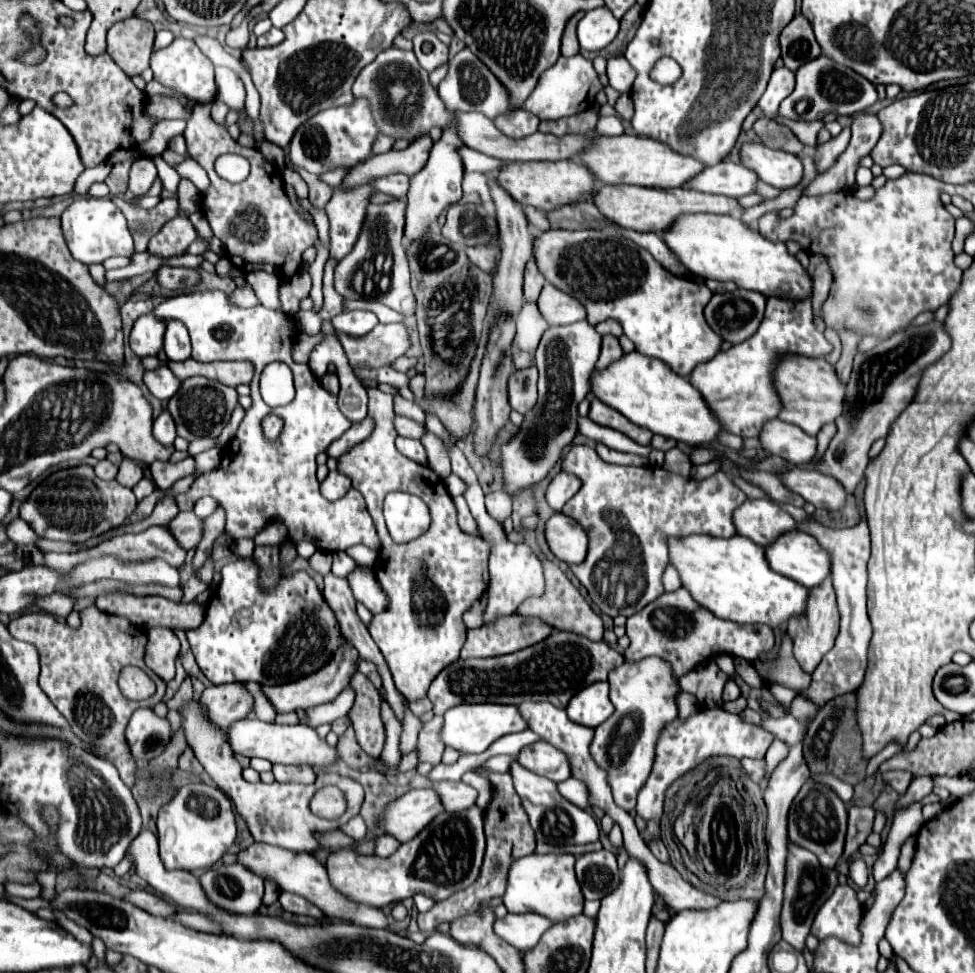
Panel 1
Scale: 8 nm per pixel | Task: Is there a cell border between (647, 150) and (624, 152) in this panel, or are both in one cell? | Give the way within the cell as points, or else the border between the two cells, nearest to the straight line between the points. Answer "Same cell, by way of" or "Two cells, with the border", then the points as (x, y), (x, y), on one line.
Same cell, by way of (635, 152)

